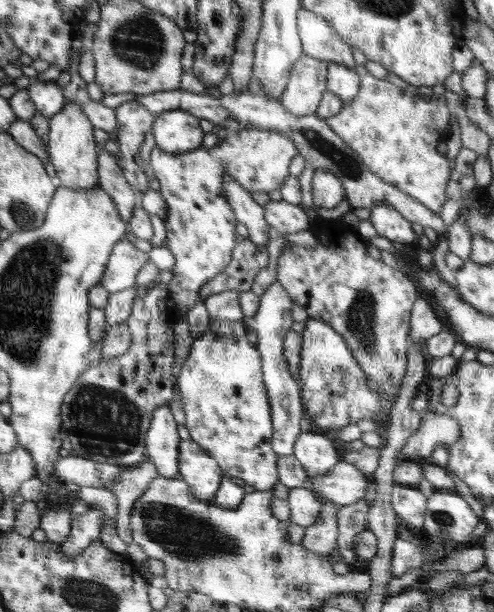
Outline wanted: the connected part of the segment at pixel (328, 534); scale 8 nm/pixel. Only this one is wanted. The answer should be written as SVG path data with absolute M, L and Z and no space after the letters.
M326 500L321 503L323 507L316 522L305 527L301 545L310 552L328 557L337 548L337 514L341 506Z

